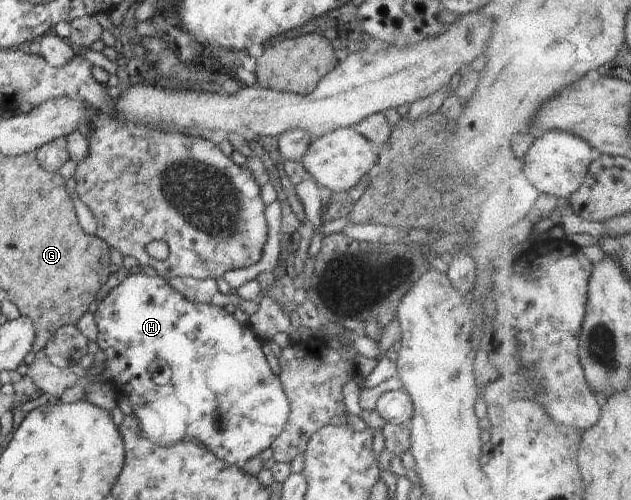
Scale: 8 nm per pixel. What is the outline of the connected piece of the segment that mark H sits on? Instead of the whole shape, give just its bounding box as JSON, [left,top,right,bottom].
[60,274,290,467]

